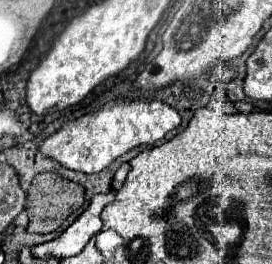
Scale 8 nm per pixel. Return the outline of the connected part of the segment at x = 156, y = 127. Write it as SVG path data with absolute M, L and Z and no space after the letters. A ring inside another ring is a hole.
M116 99L108 101L104 107L88 115L82 115L62 125L56 133L46 137L38 149L66 169L82 173L100 173L126 151L138 145L154 145L178 125L180 115L160 99Z

